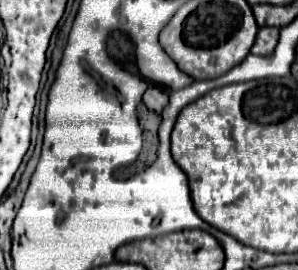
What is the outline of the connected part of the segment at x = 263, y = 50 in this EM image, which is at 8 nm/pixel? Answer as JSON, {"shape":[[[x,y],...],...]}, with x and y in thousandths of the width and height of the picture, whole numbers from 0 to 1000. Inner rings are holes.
{"shape":[[[872,100],[846,167],[852,204],[906,204],[933,159],[933,100]]]}

